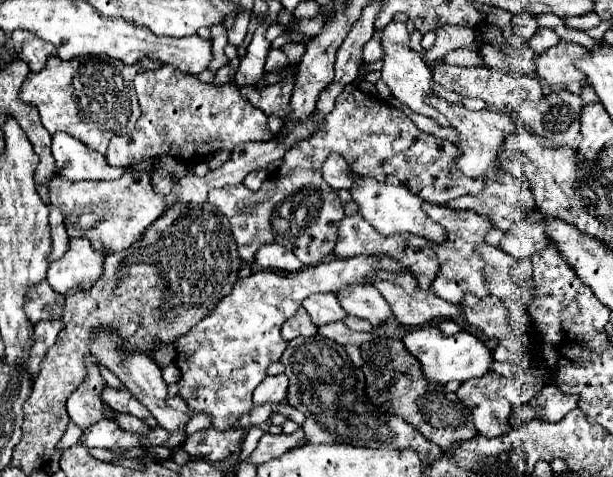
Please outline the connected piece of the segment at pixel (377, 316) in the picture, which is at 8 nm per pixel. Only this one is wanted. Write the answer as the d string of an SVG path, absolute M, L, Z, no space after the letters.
M343 286L337 292L337 300L347 314L367 320L373 326L379 326L391 316L389 304L373 286Z

